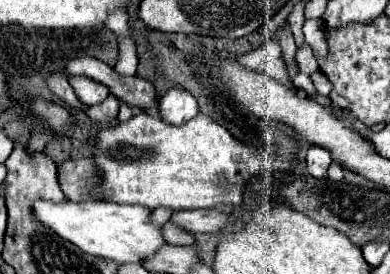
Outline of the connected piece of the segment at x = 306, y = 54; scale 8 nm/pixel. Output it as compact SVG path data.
M302 44L302 46L296 48L294 60L296 60L298 70L304 72L304 74L308 74L308 76L318 70L318 62L316 62L316 58L314 58L314 54L312 54L312 48L310 48L308 44Z

